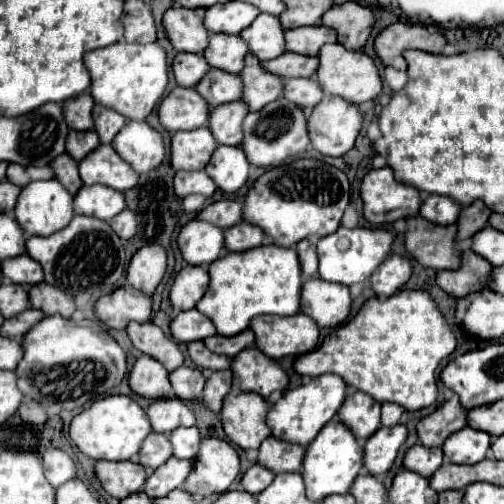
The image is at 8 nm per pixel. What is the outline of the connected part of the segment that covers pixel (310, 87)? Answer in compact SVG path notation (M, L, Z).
M290 78L284 80L282 88L284 88L284 98L288 98L292 104L304 110L314 108L316 102L320 102L320 98L324 96L318 82L312 78Z

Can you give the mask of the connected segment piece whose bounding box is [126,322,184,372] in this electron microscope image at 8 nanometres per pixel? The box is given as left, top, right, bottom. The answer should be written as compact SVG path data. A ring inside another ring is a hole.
M130 322L128 328L128 338L130 342L142 352L142 354L148 354L152 358L156 358L158 362L162 362L162 366L172 372L176 370L178 366L184 364L184 356L182 352L178 350L176 342L172 338L168 338L158 326L154 326L152 322L144 322L144 324L138 324L138 322Z

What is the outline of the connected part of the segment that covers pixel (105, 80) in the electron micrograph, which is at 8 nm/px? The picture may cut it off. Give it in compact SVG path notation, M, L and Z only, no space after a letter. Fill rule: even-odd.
M116 42L108 48L96 48L84 54L84 66L90 72L90 92L94 102L118 110L124 118L146 120L154 106L162 100L168 84L166 52L156 44L128 44Z

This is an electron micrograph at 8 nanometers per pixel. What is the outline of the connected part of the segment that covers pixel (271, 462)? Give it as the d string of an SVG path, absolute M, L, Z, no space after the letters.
M266 438L258 448L258 464L272 470L274 474L280 472L298 472L302 468L304 448L298 444L282 442L276 438Z

